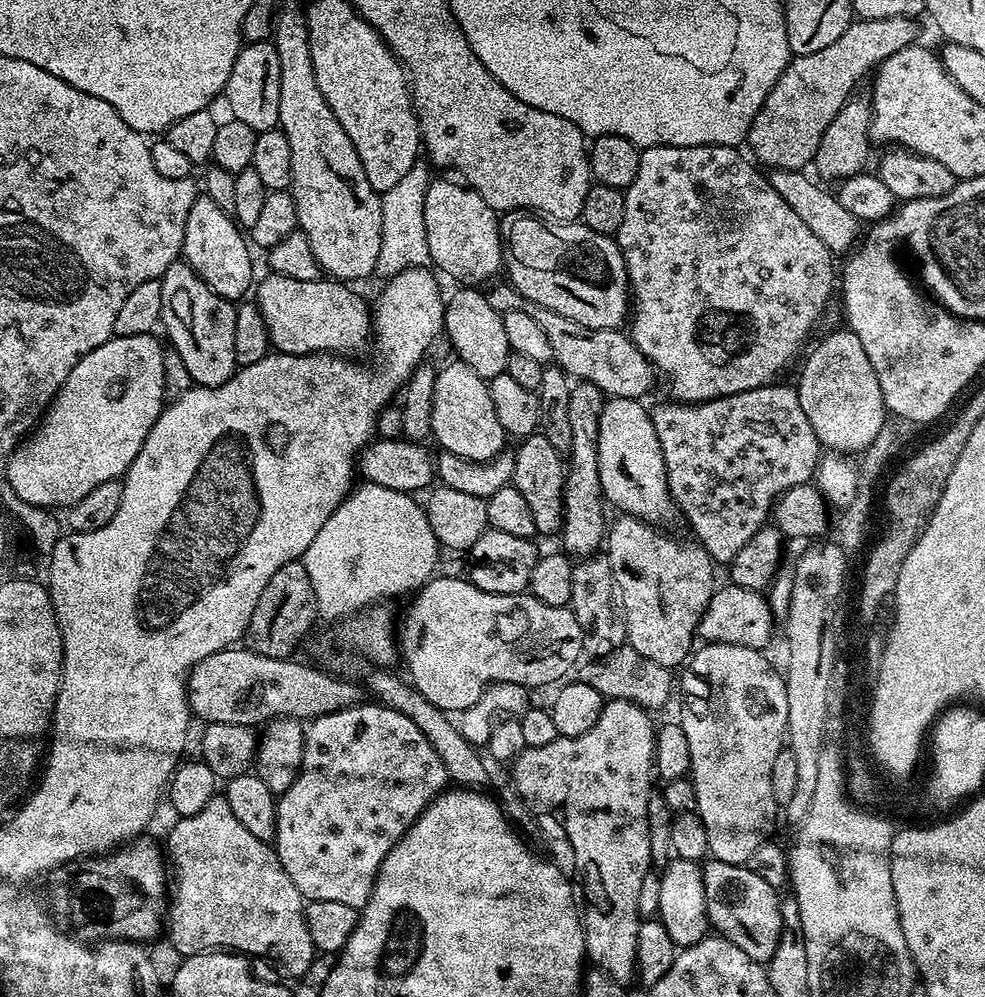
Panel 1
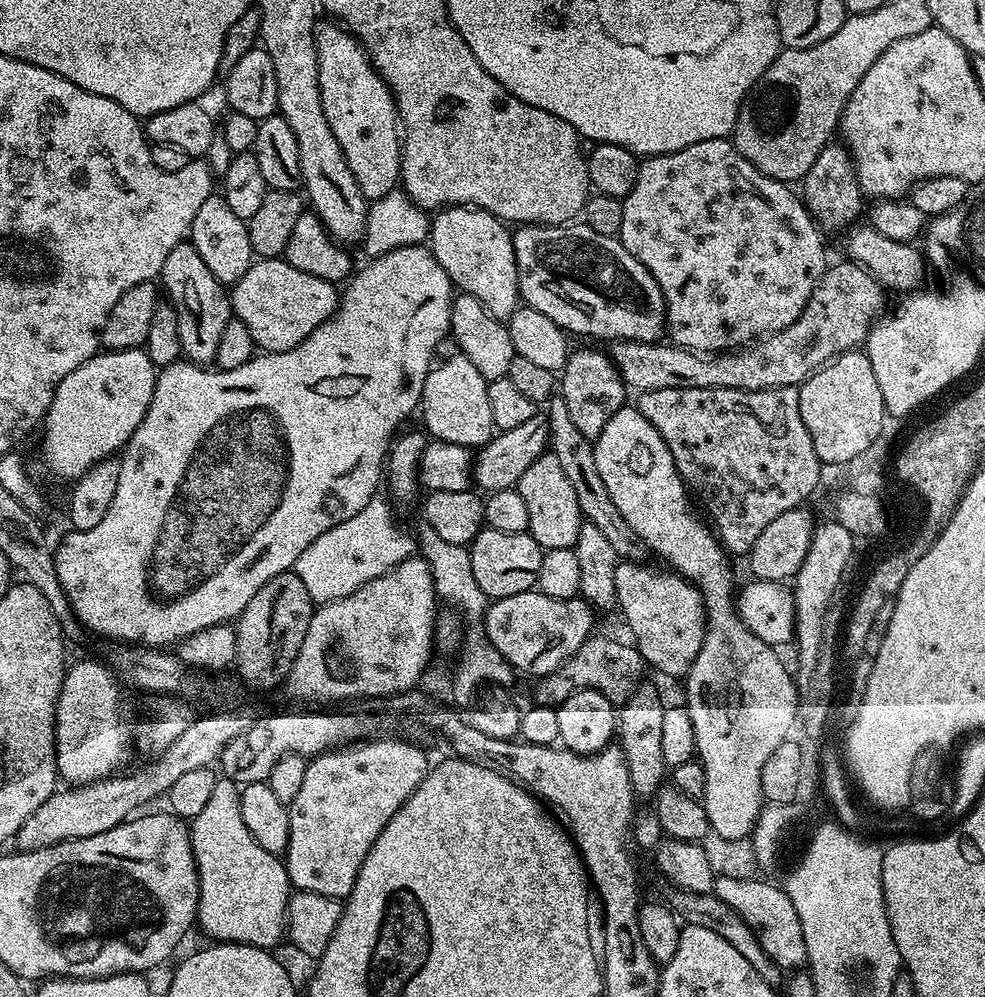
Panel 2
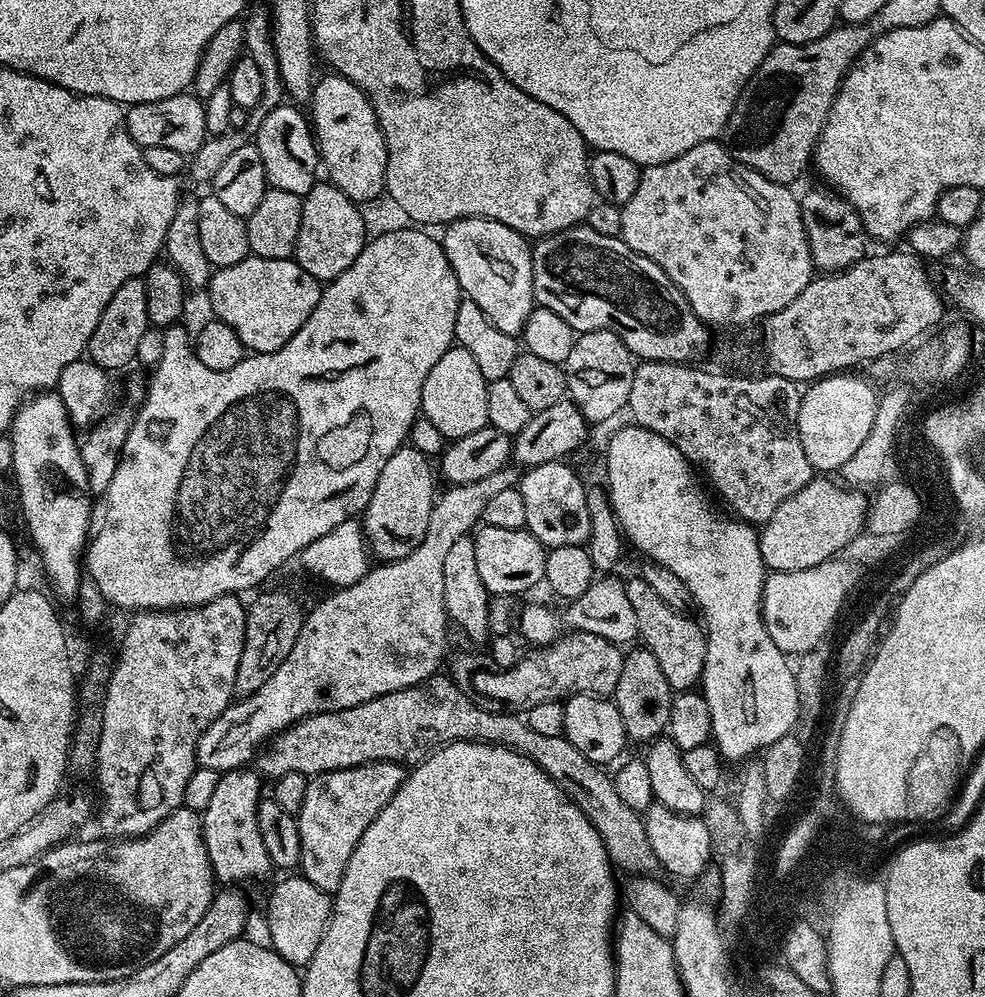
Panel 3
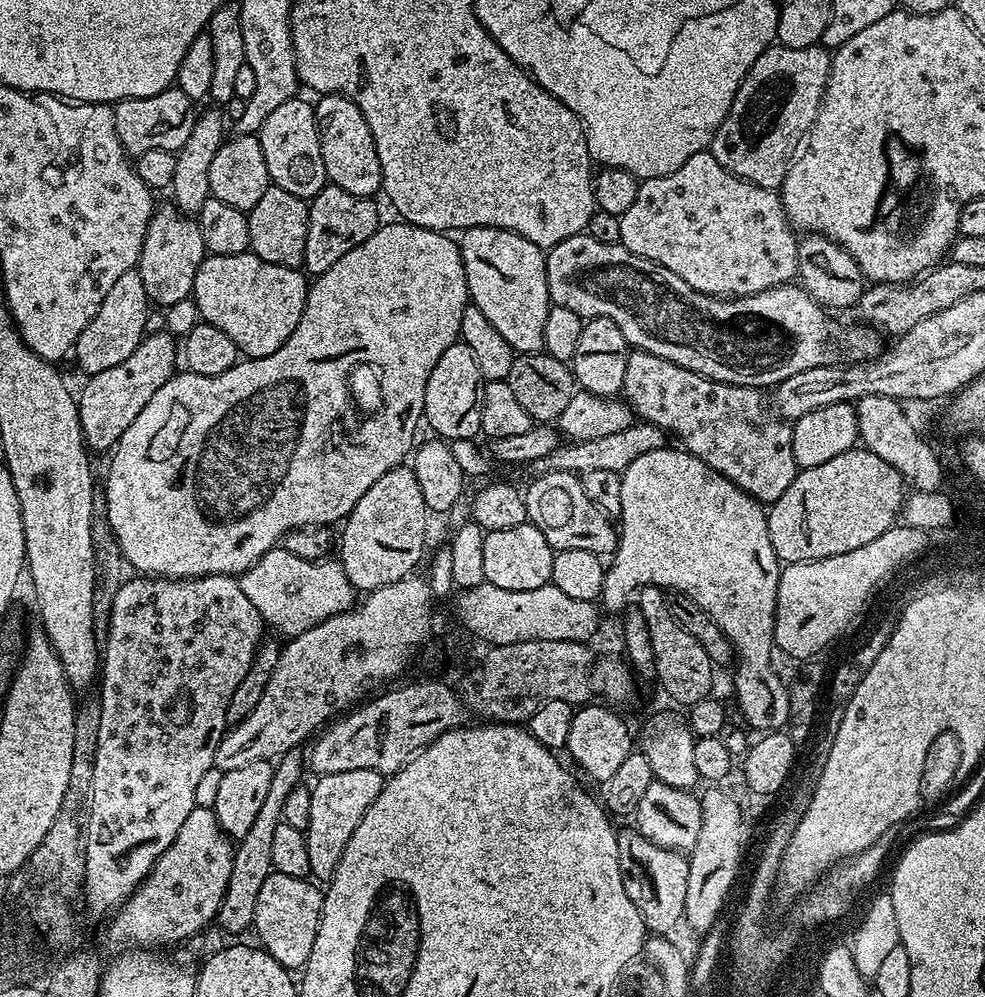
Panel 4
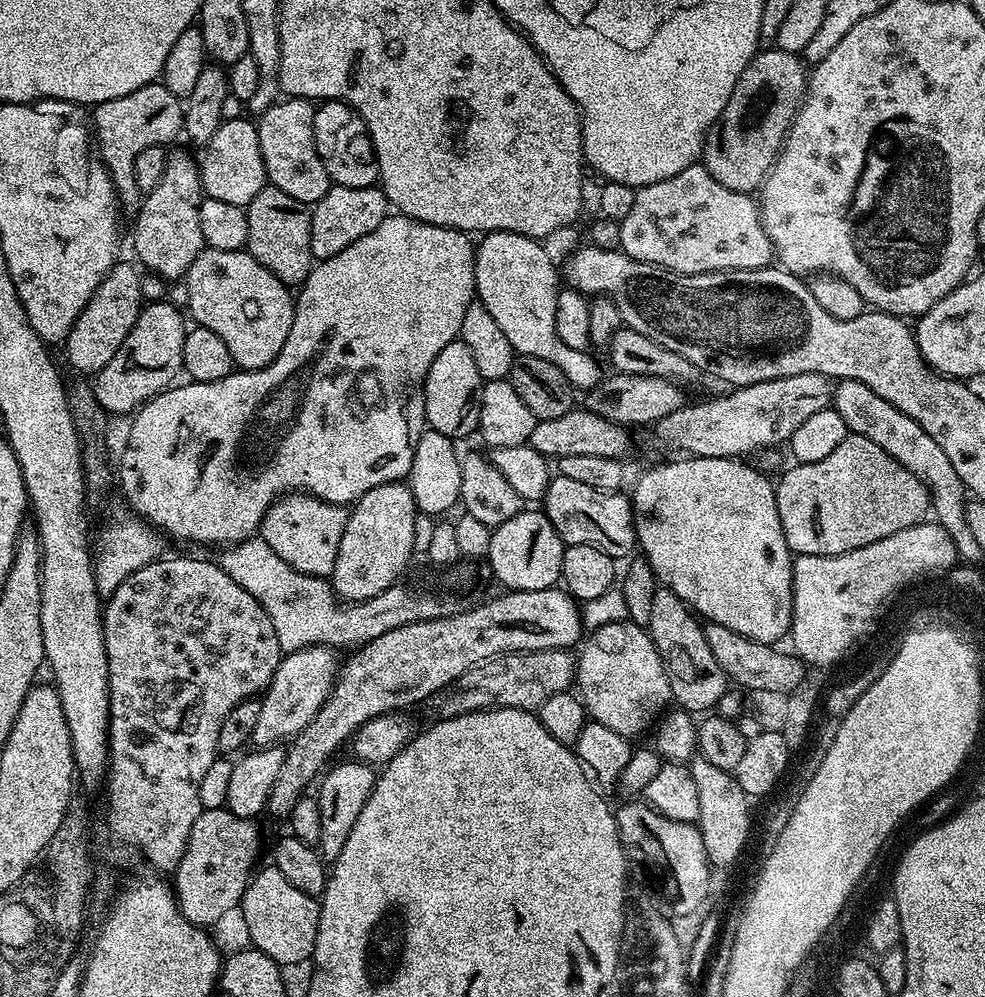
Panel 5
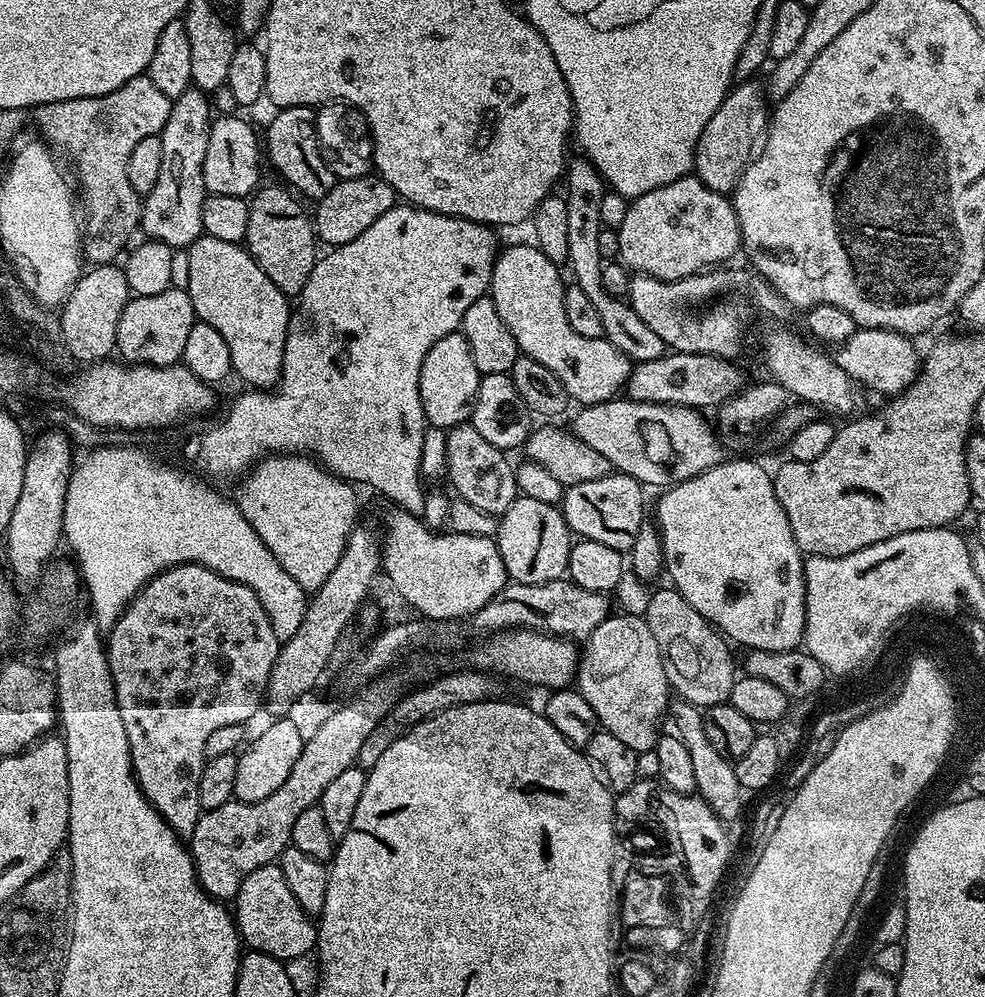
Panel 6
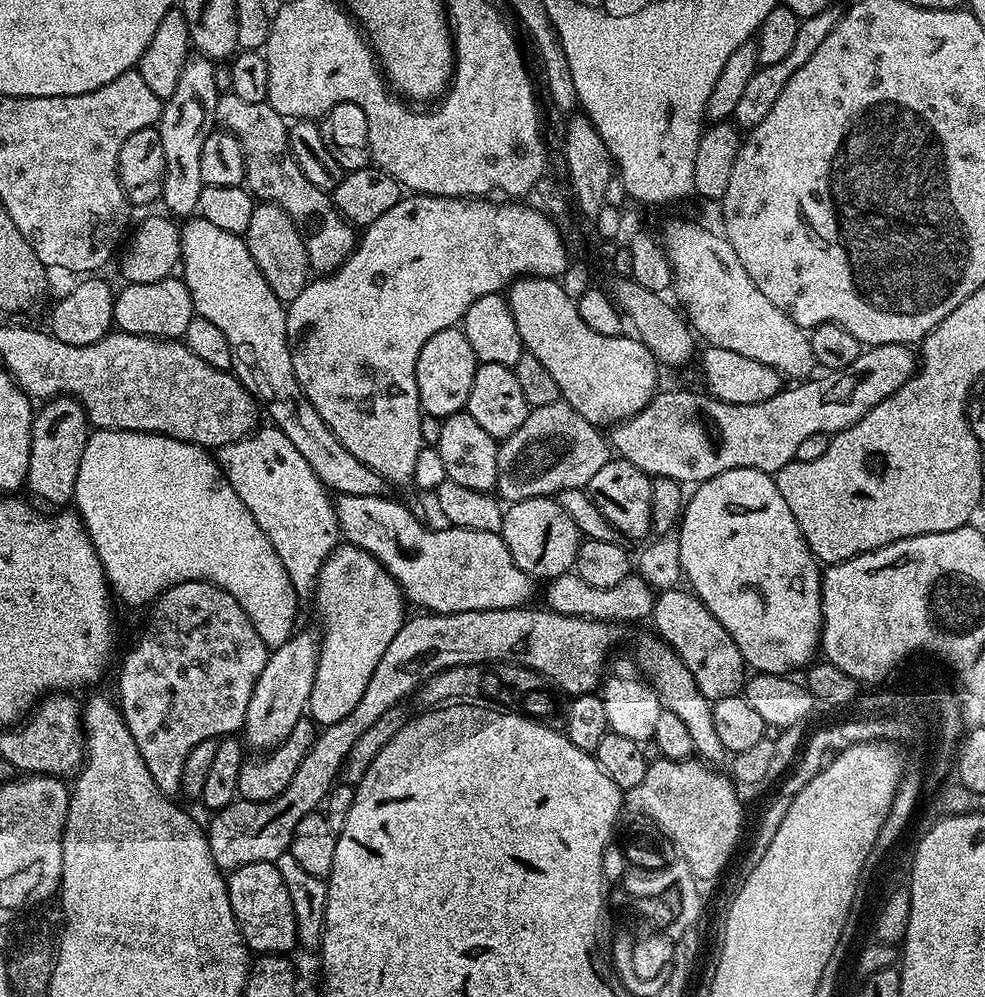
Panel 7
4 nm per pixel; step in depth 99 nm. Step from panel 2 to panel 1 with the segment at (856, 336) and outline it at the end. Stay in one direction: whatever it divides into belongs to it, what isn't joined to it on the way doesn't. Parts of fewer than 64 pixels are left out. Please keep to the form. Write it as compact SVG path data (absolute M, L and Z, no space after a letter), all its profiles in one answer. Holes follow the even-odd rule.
M511 282L493 283L492 289L487 289L486 295L490 306L501 314L510 310L522 310L522 314L530 314L534 322L546 333L550 342L552 360L563 372L577 381L598 386L600 392L608 398L630 398L640 400L652 388L652 383L658 380L658 373L645 358L638 346L632 341L631 335L615 328L591 328L582 326L582 322L570 322L570 318L562 318L549 308L538 306L538 302L530 302Z

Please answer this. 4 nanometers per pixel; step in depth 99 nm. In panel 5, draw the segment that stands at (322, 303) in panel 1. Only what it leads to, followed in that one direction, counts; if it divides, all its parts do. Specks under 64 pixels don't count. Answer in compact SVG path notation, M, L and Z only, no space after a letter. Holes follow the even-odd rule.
M205 247L204 251L198 254L198 258L194 258L186 283L188 283L186 285L187 315L191 319L193 316L196 319L193 321L199 327L214 330L214 334L218 334L218 338L222 338L222 342L230 346L230 358L237 369L253 372L274 362L274 358L278 358L282 346L286 346L286 334L290 334L290 326L296 309L294 296L289 285L274 278L274 274L270 274L270 270L266 270L266 266L259 264L247 250L235 252Z

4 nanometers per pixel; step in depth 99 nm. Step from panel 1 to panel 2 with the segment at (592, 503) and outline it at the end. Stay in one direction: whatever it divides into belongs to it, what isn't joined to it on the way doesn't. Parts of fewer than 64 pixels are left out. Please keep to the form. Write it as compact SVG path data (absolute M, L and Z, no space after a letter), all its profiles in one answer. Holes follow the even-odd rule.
M573 351L559 377L558 392L564 397L566 410L570 410L570 419L577 424L578 430L582 430L582 434L586 434L586 438L591 441L595 441L596 436L602 434L602 426L606 426L606 422L610 422L613 414L626 404L624 379L620 377L620 372L607 351Z

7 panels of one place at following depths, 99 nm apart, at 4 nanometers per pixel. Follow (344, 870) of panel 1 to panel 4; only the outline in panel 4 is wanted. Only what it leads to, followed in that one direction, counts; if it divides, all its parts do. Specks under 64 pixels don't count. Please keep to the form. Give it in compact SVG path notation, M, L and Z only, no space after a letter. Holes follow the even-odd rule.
M342 770L342 774L326 774L319 777L315 781L317 784L311 785L310 822L303 834L306 838L306 854L310 857L310 873L317 881L327 882L332 879L334 870L342 858L342 850L346 850L346 842L350 842L350 834L358 830L362 814L366 814L366 810L374 806L374 798L378 798L378 794L383 790L385 779L381 772L374 770Z

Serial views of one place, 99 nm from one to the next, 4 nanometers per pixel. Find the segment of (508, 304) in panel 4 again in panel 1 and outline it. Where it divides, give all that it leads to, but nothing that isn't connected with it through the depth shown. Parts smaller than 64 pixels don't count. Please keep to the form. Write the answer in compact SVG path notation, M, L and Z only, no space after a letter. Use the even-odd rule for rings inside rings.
M436 178L429 183L425 192L426 239L429 258L441 273L444 271L446 275L460 280L456 282L461 285L480 286L483 285L483 280L491 281L496 278L491 278L491 276L496 276L499 272L501 275L505 253L502 247L502 224L496 211L474 189L463 183L460 184L455 184L452 180L437 180Z

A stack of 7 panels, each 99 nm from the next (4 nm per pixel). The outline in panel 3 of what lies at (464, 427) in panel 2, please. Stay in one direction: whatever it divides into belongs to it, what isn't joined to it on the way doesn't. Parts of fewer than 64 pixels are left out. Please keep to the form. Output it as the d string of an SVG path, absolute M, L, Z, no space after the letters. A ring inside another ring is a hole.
M453 346L434 362L433 368L426 374L426 382L420 387L420 412L449 441L466 438L474 430L489 427L486 414L486 394L489 381L482 378L474 357L466 349Z

